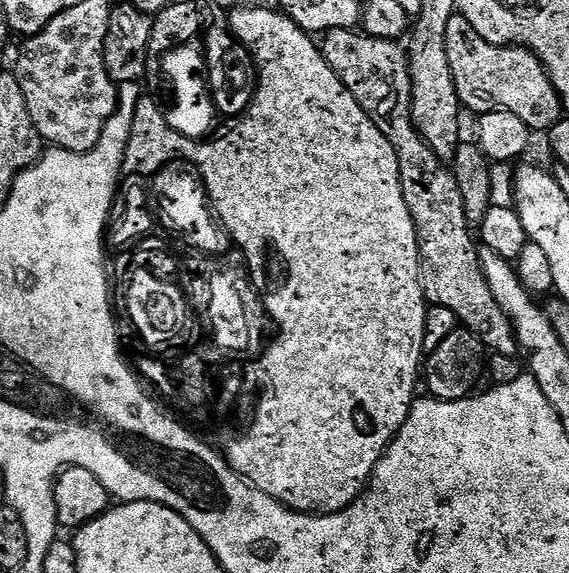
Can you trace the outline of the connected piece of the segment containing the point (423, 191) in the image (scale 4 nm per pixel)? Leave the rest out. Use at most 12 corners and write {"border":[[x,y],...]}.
{"border":[[326,32],[325,61],[397,153],[423,294],[515,355],[452,168],[417,133],[404,44]]}

